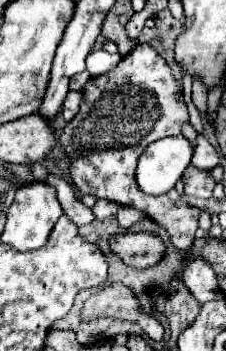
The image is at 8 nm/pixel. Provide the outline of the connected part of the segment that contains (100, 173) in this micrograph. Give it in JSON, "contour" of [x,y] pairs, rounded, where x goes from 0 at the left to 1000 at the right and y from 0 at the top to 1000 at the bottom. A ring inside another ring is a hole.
{"contour":[[[606,125],[562,160],[535,165],[535,177],[500,199],[429,222],[403,222],[385,234],[350,325],[279,365],[261,405],[296,427],[296,444],[314,450],[323,524],[367,553],[412,553],[429,564],[491,570],[527,587],[615,593],[624,604],[642,604],[668,627],[686,627],[704,644],[721,644],[748,661],[757,695],[774,707],[801,707],[801,712],[845,707],[863,684],[863,661],[872,661],[872,621],[881,621],[872,593],[845,593],[801,570],[765,575],[748,570],[748,558],[659,558],[597,519],[597,484],[606,484],[606,462],[633,427],[704,393],[801,382],[801,353],[827,342],[836,342],[827,296],[810,285],[792,239],[765,222],[757,194],[739,188],[730,165],[659,125]]]}

